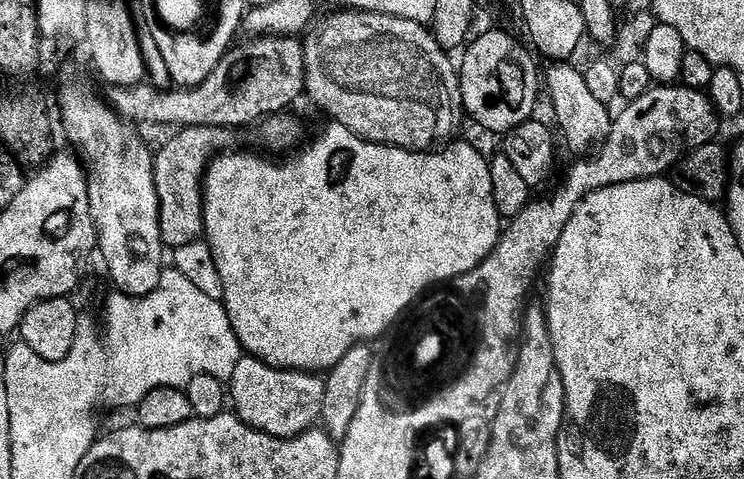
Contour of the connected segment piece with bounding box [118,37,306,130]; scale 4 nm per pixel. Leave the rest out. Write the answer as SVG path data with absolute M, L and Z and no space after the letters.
M265 37L257 41L252 50L255 56L246 53L229 52L214 72L202 85L194 89L171 89L172 92L158 92L149 83L136 84L134 87L122 87L120 96L132 96L132 116L138 123L146 126L174 126L172 128L226 128L236 130L238 126L246 126L252 122L259 123L273 115L287 111L300 96L305 93L305 56L303 43L293 37Z

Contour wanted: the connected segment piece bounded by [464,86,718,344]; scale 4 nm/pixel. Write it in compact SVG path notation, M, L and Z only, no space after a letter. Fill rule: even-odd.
M652 86L640 98L632 103L625 103L624 109L612 121L612 128L608 132L603 144L599 145L595 153L596 160L592 158L580 158L576 165L568 172L564 185L553 196L545 200L533 199L503 229L500 241L494 251L480 263L480 270L475 275L468 276L464 280L464 288L480 288L484 292L484 304L488 304L488 340L496 344L496 340L506 340L513 343L521 335L522 317L529 303L528 295L536 284L536 275L545 271L550 257L555 253L558 242L575 214L576 207L584 197L591 192L597 192L610 186L618 186L626 182L638 182L639 180L654 180L671 173L676 165L684 157L689 156L694 150L698 150L703 144L713 143L716 136L716 120L718 113L712 104L712 99L707 91L696 88L676 88L677 86Z

